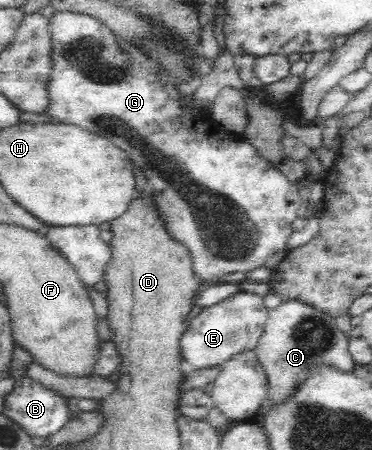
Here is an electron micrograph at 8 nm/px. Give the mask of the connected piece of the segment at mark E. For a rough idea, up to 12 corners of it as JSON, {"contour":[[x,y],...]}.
{"contour":[[242,292],[204,306],[181,339],[194,368],[252,350],[268,309]]}

